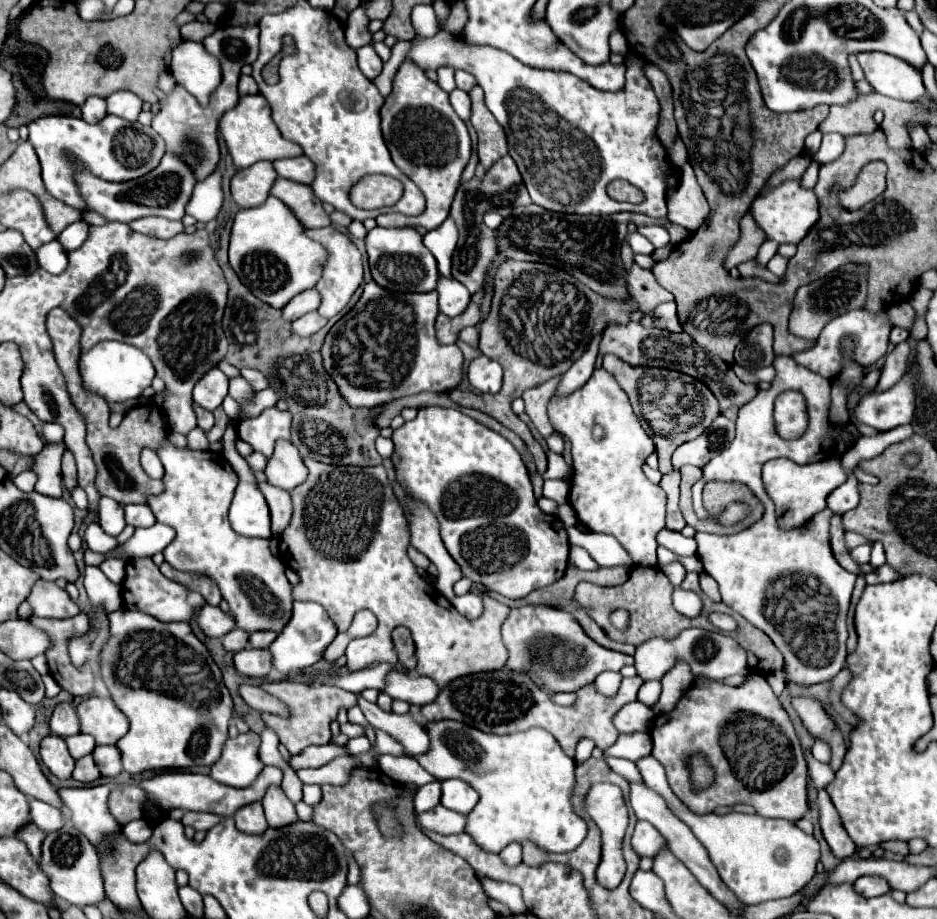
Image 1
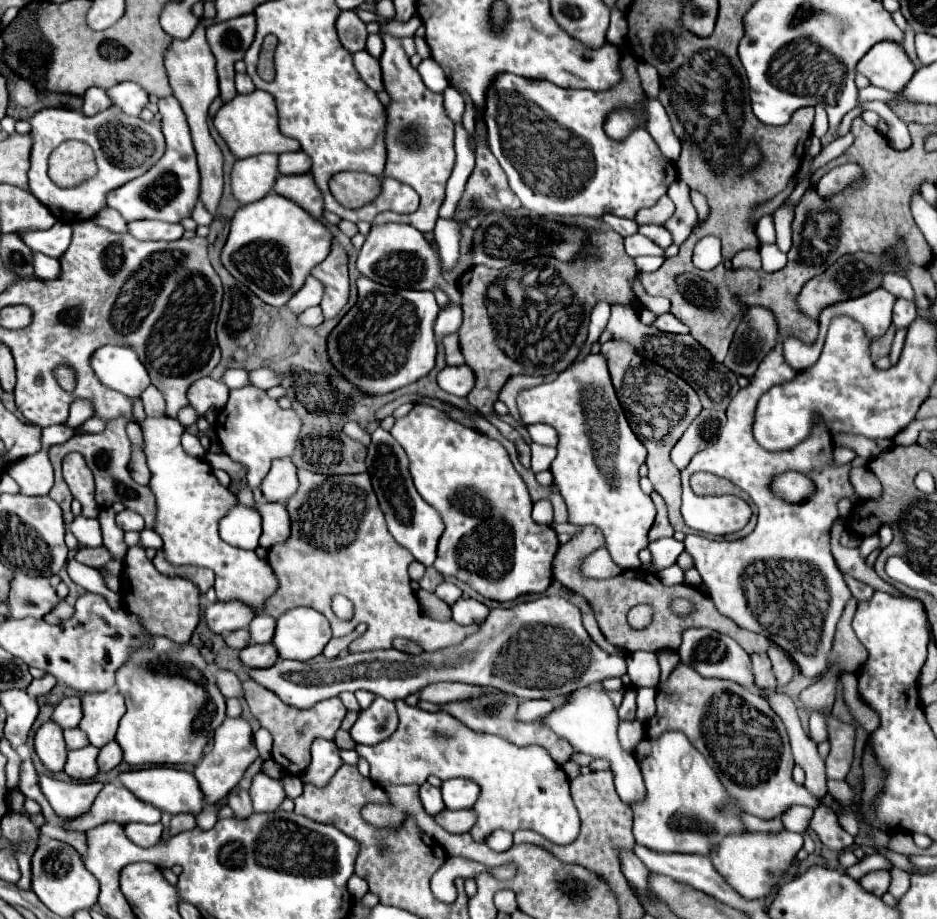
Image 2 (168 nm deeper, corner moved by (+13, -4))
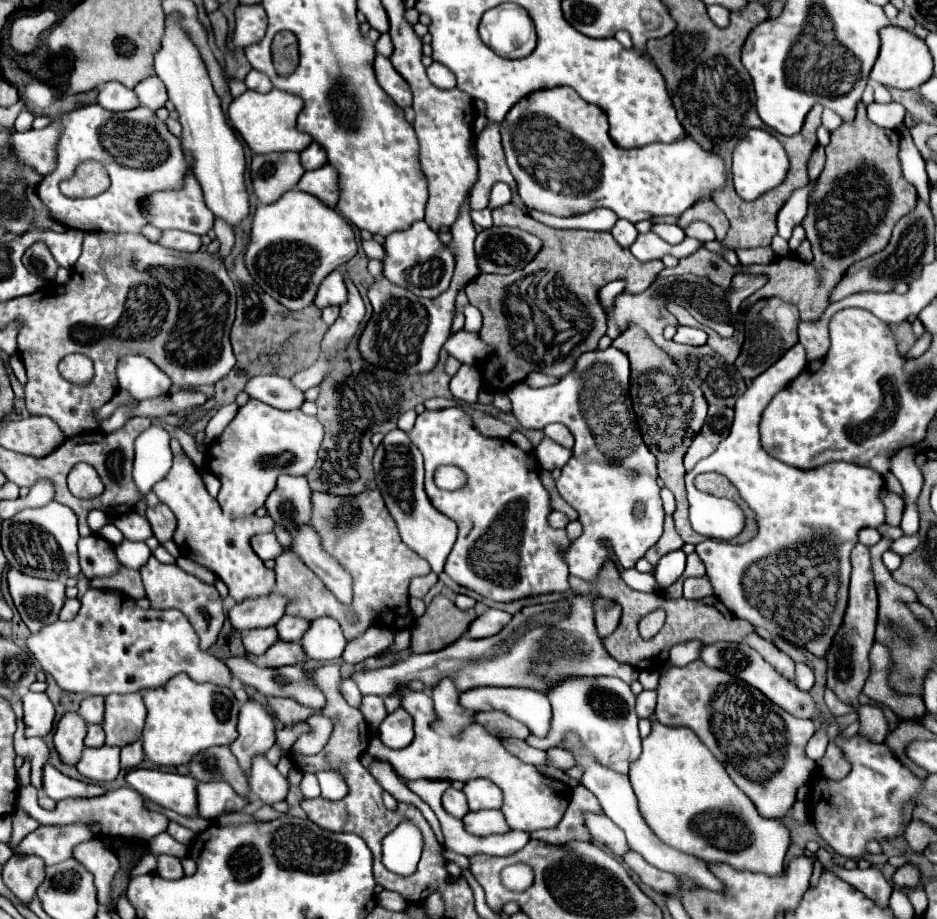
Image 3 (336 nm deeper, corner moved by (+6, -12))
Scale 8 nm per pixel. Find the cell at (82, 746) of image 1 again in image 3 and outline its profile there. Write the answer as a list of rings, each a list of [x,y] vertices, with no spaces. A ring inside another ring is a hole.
[[[90,724],[88,726],[88,736],[86,736],[86,746],[100,746],[100,744],[104,744],[104,728],[102,728],[102,724]]]

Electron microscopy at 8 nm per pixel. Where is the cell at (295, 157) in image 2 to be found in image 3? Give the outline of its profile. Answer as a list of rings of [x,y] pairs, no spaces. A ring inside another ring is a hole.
[[[312,142],[312,144],[300,154],[300,158],[302,158],[302,166],[304,166],[306,170],[316,170],[316,168],[320,168],[320,166],[324,166],[324,164],[328,162],[328,156],[326,156],[324,148],[320,148],[320,144],[316,144],[316,142]]]

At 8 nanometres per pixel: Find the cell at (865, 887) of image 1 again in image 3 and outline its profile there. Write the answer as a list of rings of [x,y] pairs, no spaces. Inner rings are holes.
[[[904,864],[902,868],[896,870],[894,874],[894,884],[898,888],[914,888],[920,880],[920,868],[916,864]]]

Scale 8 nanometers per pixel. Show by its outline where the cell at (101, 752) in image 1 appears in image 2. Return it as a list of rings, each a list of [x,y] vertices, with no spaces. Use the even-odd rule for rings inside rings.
[[[109,742],[107,746],[103,746],[103,748],[99,750],[99,756],[97,756],[99,772],[109,772],[109,770],[113,770],[119,762],[121,762],[121,748],[119,748],[117,742]]]

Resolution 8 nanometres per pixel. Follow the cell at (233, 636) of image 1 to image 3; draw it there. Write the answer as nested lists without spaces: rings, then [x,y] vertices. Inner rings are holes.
[[[268,626],[268,628],[254,628],[244,632],[244,646],[250,654],[262,656],[274,642],[278,642],[278,632],[276,626]]]

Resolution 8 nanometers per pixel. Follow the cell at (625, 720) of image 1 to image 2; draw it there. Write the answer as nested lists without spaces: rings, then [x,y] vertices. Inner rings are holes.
[[[629,688],[625,692],[625,698],[623,698],[623,702],[621,702],[617,712],[619,712],[619,720],[621,722],[623,720],[635,720],[635,690],[633,688]]]

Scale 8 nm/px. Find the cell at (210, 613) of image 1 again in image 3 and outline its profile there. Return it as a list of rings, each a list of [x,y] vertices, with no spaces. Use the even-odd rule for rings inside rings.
[[[276,592],[260,598],[248,598],[230,610],[230,622],[236,630],[274,626],[284,616],[284,608],[288,604],[290,600]]]

